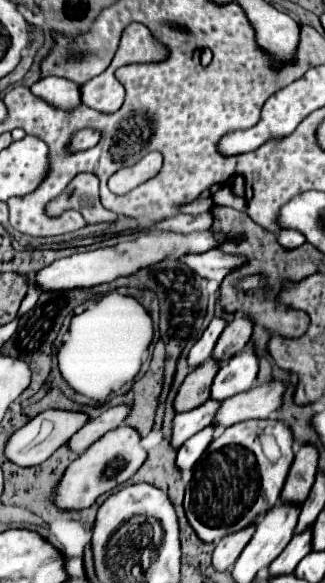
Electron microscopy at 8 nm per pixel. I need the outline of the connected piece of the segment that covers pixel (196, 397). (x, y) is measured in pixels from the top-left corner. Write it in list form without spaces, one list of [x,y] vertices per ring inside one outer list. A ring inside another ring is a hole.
[[[208,361],[202,367],[196,367],[196,371],[190,371],[190,375],[180,385],[176,399],[174,399],[174,411],[184,413],[200,407],[204,401],[208,401],[208,387],[212,385],[212,375],[220,369],[220,363]]]

